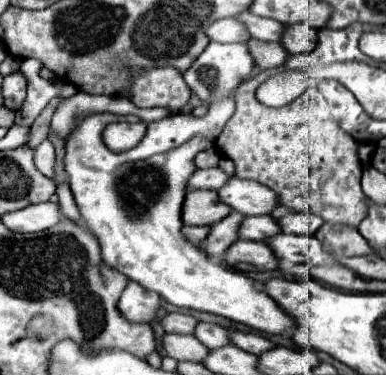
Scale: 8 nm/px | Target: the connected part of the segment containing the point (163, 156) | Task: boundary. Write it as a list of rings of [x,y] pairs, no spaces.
[[[230,95],[210,105],[210,111],[204,117],[194,117],[192,113],[188,115],[178,113],[178,115],[166,117],[164,121],[148,123],[144,139],[136,147],[122,153],[114,153],[106,147],[106,143],[102,141],[102,131],[116,121],[138,123],[140,119],[136,115],[120,117],[112,113],[94,113],[88,117],[80,117],[76,121],[72,135],[66,141],[64,163],[66,163],[68,183],[88,231],[92,231],[92,235],[98,239],[102,257],[106,259],[106,263],[110,263],[110,267],[122,271],[128,279],[140,283],[142,287],[156,291],[162,299],[166,299],[176,307],[222,315],[226,319],[244,323],[262,333],[288,335],[296,327],[296,321],[288,313],[284,313],[282,307],[278,307],[278,303],[270,295],[256,289],[254,281],[248,275],[240,271],[232,271],[230,267],[224,267],[218,261],[208,259],[198,247],[188,243],[180,233],[182,229],[180,209],[186,193],[186,181],[196,171],[194,157],[198,151],[210,149],[214,145],[216,137],[222,131],[222,125],[234,115],[234,109],[236,109],[236,101]]]

